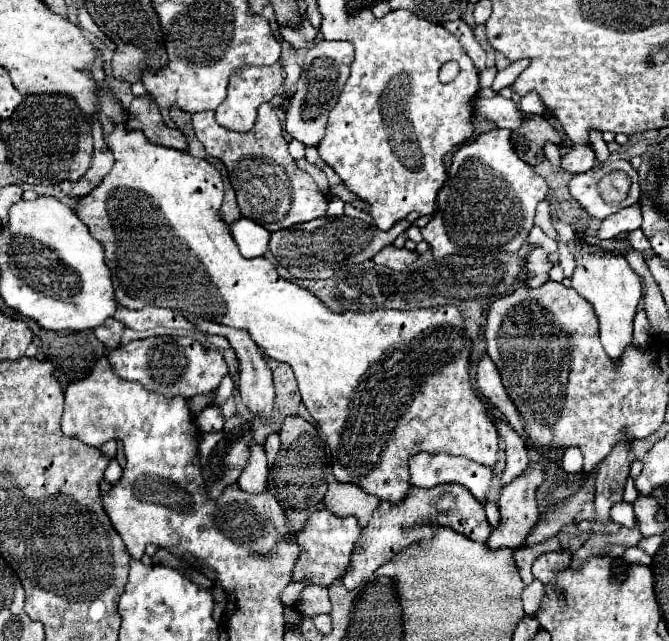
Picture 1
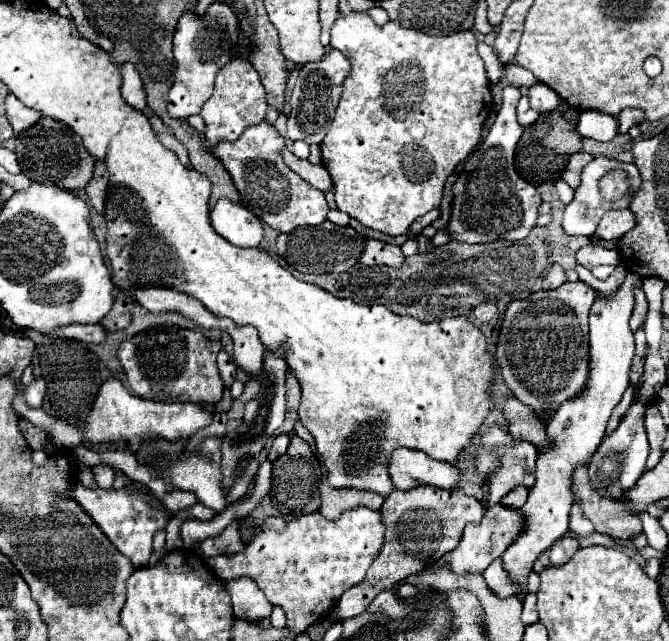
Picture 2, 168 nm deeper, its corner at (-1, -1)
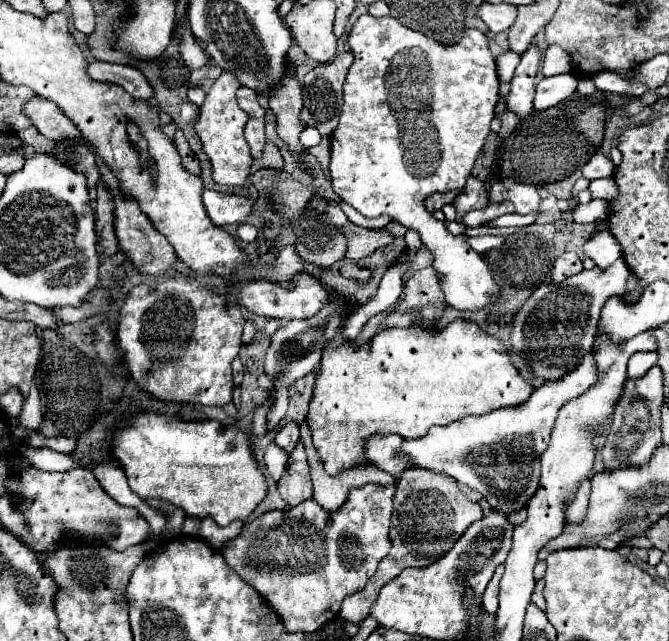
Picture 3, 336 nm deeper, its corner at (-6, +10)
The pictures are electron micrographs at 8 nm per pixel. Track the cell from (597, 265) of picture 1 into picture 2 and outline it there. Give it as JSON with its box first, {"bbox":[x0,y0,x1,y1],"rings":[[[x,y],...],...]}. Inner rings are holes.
{"bbox":[501,275,641,599],"rings":[[[627,275],[617,293],[609,299],[601,295],[591,307],[589,313],[589,379],[581,395],[565,401],[553,423],[547,425],[549,445],[539,451],[537,457],[537,483],[529,491],[527,503],[521,507],[523,513],[523,531],[501,555],[503,569],[507,571],[511,583],[519,587],[517,595],[523,599],[527,595],[527,577],[533,571],[533,561],[549,549],[557,539],[567,533],[569,509],[573,505],[573,473],[579,465],[587,465],[591,455],[597,451],[601,439],[605,437],[607,421],[621,401],[625,389],[629,387],[629,365],[635,353],[633,333],[629,329],[629,317],[633,309],[633,287],[641,283],[639,275]]]}

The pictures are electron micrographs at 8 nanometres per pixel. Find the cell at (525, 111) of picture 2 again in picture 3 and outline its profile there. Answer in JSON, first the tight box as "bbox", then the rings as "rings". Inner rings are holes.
{"bbox":[534,74,578,110],"rings":[[[558,74],[552,78],[540,78],[536,84],[534,108],[546,110],[546,108],[556,106],[558,102],[570,98],[576,86],[578,86],[578,80],[574,74]]]}

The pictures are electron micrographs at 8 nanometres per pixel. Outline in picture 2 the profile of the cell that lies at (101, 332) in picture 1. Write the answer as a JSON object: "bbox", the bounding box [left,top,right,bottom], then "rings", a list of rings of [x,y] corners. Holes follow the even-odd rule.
{"bbox":[49,325,105,343],"rings":[[[69,325],[57,331],[51,331],[49,337],[59,339],[75,339],[83,343],[101,343],[105,339],[105,329],[101,325]]]}

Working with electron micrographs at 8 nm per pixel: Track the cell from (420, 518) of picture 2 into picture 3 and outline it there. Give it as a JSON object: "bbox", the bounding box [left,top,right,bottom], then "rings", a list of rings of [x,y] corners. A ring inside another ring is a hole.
{"bbox":[340,468,484,624],"rings":[[[410,468],[406,470],[398,484],[394,494],[394,514],[392,514],[392,528],[390,528],[390,540],[392,548],[386,560],[378,564],[376,576],[368,580],[366,588],[360,588],[358,592],[344,598],[340,616],[348,622],[360,624],[368,614],[372,600],[378,596],[380,588],[394,580],[404,568],[414,566],[430,566],[440,556],[444,556],[454,542],[462,536],[462,532],[474,522],[484,516],[482,506],[478,502],[472,502],[462,494],[462,490],[456,486],[456,480],[452,476],[446,476],[442,472],[426,470],[426,468]]]}

